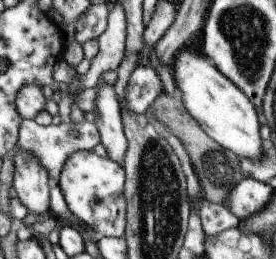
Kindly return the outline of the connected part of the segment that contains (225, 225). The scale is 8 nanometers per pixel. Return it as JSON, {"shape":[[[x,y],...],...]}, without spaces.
{"shape":[[[204,198],[199,203],[199,220],[206,238],[216,237],[224,230],[237,227],[238,218],[223,205],[210,203]]]}

